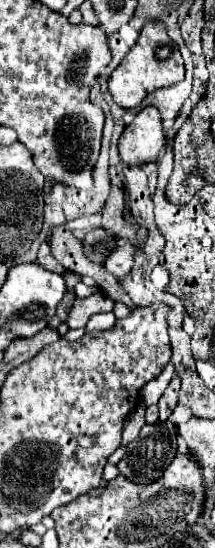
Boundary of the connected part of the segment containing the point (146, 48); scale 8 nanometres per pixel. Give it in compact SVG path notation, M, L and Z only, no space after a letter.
M149 21L139 33L137 43L131 47L131 51L125 55L125 59L119 63L119 67L111 73L109 77L109 93L113 101L125 109L137 107L147 93L175 85L183 81L185 77L185 67L183 67L183 57L179 53L179 47L169 39L165 25L159 21Z

